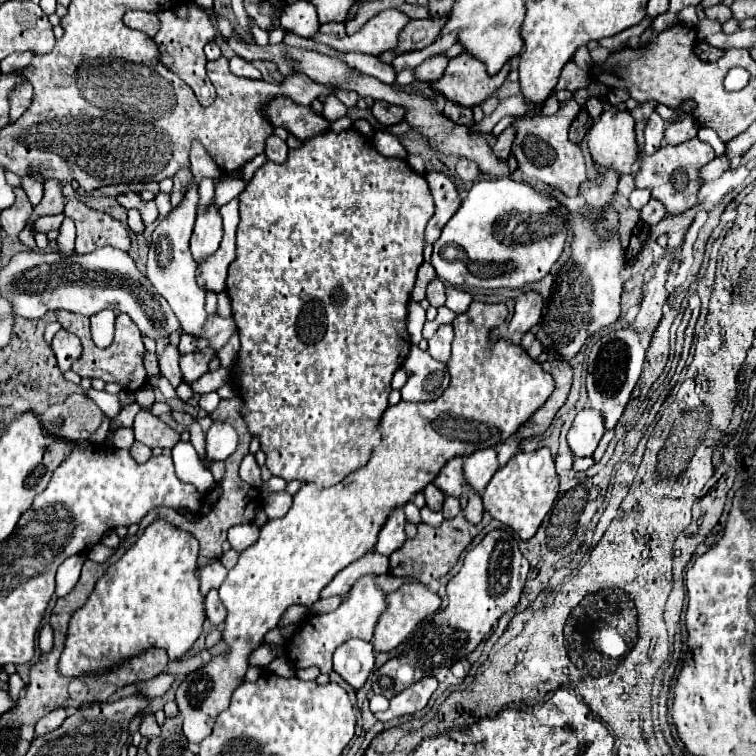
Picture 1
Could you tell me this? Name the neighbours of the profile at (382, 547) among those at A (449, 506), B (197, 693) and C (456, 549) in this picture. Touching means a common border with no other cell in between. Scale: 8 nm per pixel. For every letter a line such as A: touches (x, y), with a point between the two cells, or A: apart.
A: apart
B: touches (384, 525)
C: touches (399, 548)

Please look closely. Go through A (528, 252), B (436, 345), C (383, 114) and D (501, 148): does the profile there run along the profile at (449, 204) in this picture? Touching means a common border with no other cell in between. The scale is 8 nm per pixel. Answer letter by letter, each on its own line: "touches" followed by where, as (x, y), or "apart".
A: touches (447, 222)
B: apart
C: apart
D: apart

